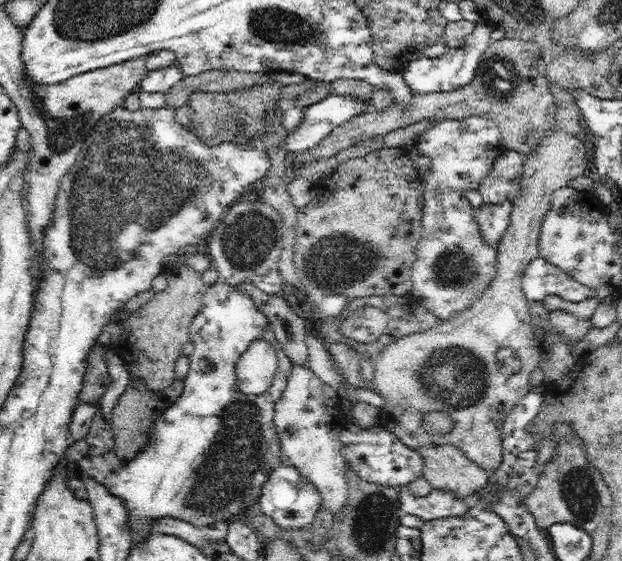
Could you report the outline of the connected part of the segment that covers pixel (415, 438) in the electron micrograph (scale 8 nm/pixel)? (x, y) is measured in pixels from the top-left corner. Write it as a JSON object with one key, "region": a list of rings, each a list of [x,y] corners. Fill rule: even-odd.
{"region":[[[554,125],[549,132],[545,136],[541,136],[541,140],[533,146],[533,150],[525,157],[524,165],[522,166],[522,179],[521,179],[521,190],[519,191],[519,196],[517,196],[517,200],[513,202],[512,212],[510,215],[510,222],[505,232],[497,250],[498,262],[497,262],[497,275],[495,279],[475,302],[471,304],[469,308],[465,308],[462,312],[457,312],[453,314],[452,318],[449,320],[438,320],[438,323],[429,330],[425,330],[426,332],[415,332],[414,334],[399,338],[397,341],[389,344],[385,348],[385,350],[381,351],[377,358],[375,358],[374,362],[374,378],[371,383],[371,387],[379,393],[384,400],[384,405],[382,409],[387,414],[387,418],[389,418],[388,422],[385,422],[384,428],[391,431],[391,433],[395,434],[398,439],[403,441],[403,444],[407,445],[410,449],[415,449],[416,451],[421,448],[423,445],[436,445],[436,444],[452,444],[453,446],[461,449],[465,456],[468,459],[471,459],[473,462],[479,464],[479,466],[483,467],[486,471],[492,473],[502,461],[502,426],[505,420],[505,417],[513,410],[513,407],[517,402],[519,402],[530,390],[529,376],[531,376],[531,372],[533,372],[534,368],[540,366],[541,360],[541,352],[540,346],[535,337],[534,327],[532,324],[532,316],[530,315],[529,310],[529,301],[525,298],[524,292],[521,291],[521,278],[523,276],[523,272],[525,267],[535,258],[539,257],[538,253],[538,241],[540,238],[540,231],[542,228],[542,223],[544,222],[545,216],[547,212],[550,210],[550,202],[553,196],[553,192],[557,190],[557,188],[563,188],[563,186],[567,186],[569,184],[569,180],[573,180],[573,178],[577,178],[579,175],[589,175],[593,174],[592,161],[589,160],[587,155],[587,150],[585,149],[585,145],[583,145],[583,141],[581,141],[583,137],[579,136],[571,136],[568,132],[564,132],[564,130],[560,130]],[[501,348],[509,348],[513,349],[518,356],[520,357],[521,368],[519,372],[516,372],[514,375],[506,375],[501,373],[497,368],[497,360],[496,355],[497,352]],[[433,411],[441,411],[446,412],[453,419],[454,427],[450,430],[449,433],[443,436],[439,435],[430,435],[427,431],[422,429],[423,415],[427,414],[427,412]]]}

